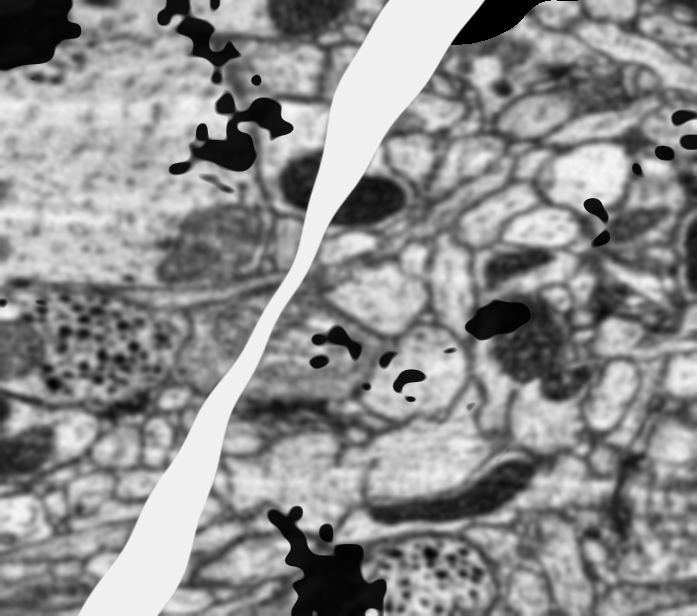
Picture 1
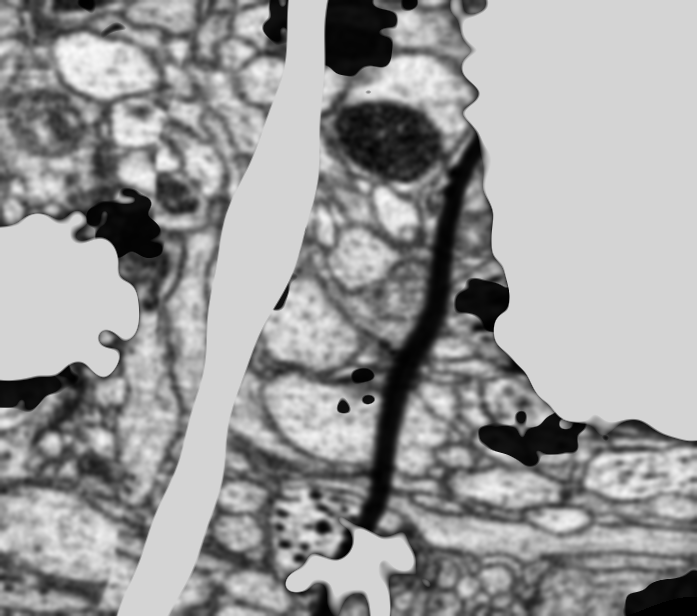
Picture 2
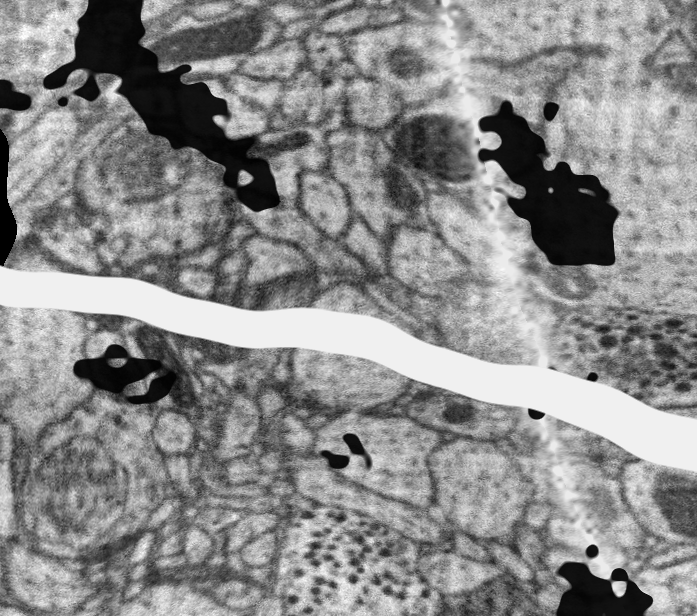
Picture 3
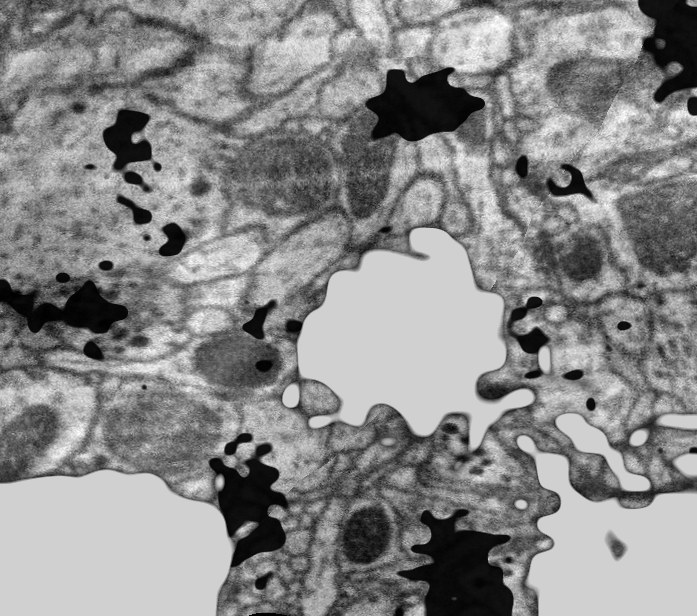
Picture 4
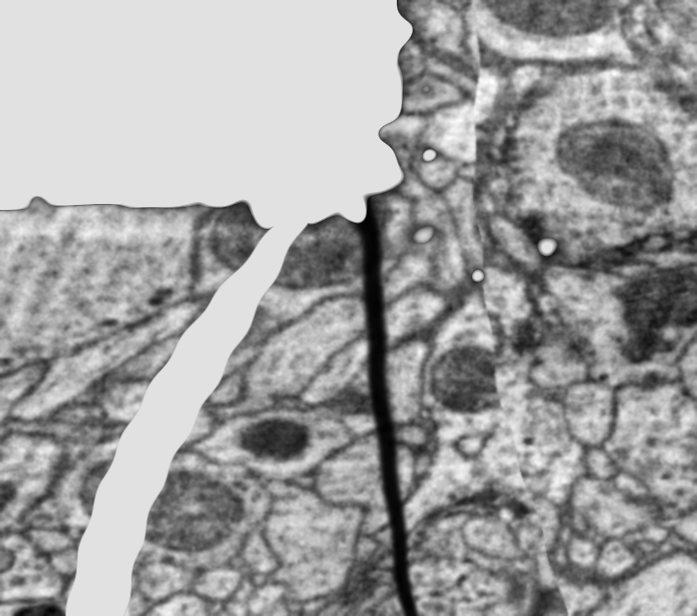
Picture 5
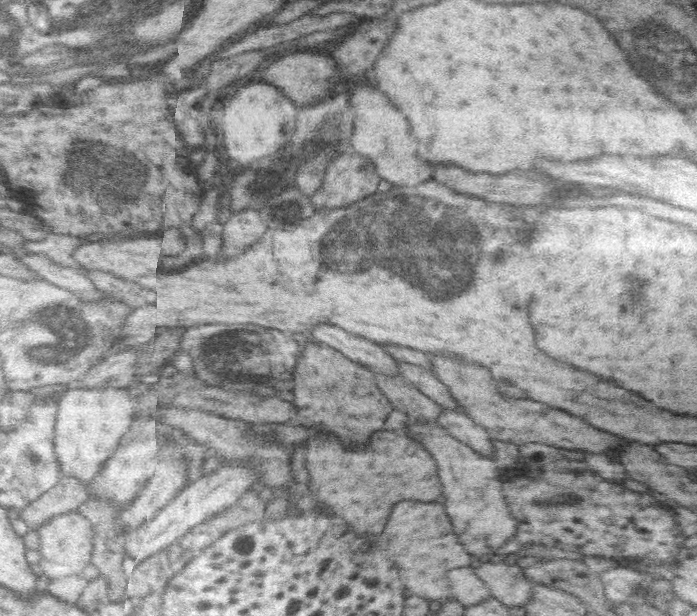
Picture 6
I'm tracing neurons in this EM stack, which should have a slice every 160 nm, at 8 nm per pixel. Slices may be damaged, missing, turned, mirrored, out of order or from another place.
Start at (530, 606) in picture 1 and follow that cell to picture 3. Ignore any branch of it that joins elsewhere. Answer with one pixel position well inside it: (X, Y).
(261, 550)

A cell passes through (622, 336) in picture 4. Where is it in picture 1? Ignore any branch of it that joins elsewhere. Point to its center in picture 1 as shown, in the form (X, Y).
(606, 405)

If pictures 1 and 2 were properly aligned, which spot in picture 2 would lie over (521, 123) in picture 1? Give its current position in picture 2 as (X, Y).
(151, 7)

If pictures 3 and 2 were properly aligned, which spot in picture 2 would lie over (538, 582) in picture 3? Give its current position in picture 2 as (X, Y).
(482, 512)

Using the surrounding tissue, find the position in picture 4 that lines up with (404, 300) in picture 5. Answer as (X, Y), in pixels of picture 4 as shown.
(408, 221)

